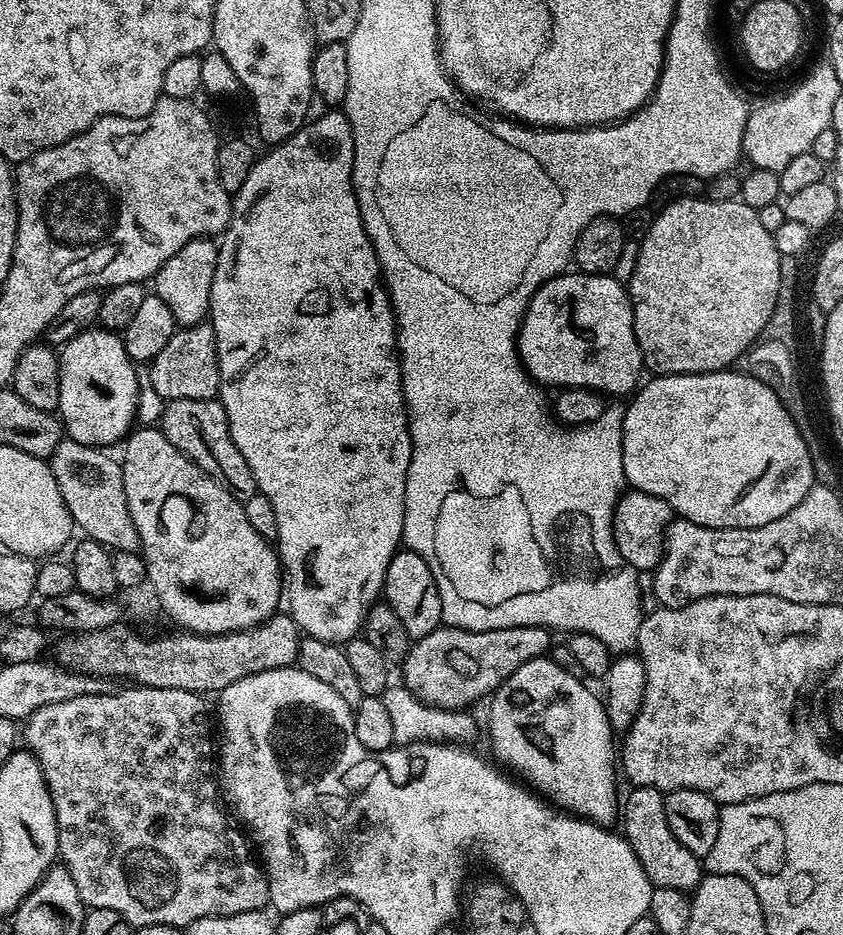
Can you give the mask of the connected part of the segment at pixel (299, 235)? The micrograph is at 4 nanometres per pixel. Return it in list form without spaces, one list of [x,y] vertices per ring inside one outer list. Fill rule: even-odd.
[[[328,110],[325,116],[320,116],[317,120],[309,119],[303,128],[299,128],[291,140],[275,145],[265,156],[261,155],[256,163],[252,165],[252,170],[246,182],[240,188],[240,191],[234,196],[234,211],[232,221],[228,223],[227,228],[222,233],[222,247],[216,253],[216,269],[214,270],[214,282],[210,286],[210,323],[214,334],[216,335],[216,357],[220,359],[220,391],[218,399],[220,405],[226,410],[226,418],[230,426],[230,434],[234,438],[234,446],[242,450],[242,458],[250,466],[250,470],[256,479],[258,491],[270,498],[270,506],[274,506],[276,515],[276,535],[275,539],[280,540],[278,551],[282,565],[283,575],[286,577],[286,608],[295,622],[296,627],[300,629],[304,636],[313,636],[316,640],[325,640],[331,644],[343,645],[363,629],[364,618],[368,614],[369,608],[377,603],[384,587],[384,575],[390,566],[390,562],[395,558],[398,549],[401,547],[404,538],[404,495],[406,494],[406,474],[412,461],[412,439],[408,433],[408,414],[404,406],[404,384],[400,380],[400,358],[396,346],[396,318],[392,315],[392,301],[388,294],[388,289],[382,283],[380,264],[376,261],[376,251],[372,245],[372,240],[366,234],[364,223],[360,217],[360,207],[356,201],[356,191],[352,188],[352,163],[354,162],[354,138],[352,137],[352,127],[347,116],[340,110]],[[264,195],[276,196],[276,204],[269,208],[264,208]]]

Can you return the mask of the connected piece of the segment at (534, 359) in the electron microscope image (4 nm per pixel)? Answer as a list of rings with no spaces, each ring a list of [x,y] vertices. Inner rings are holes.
[[[572,270],[547,280],[528,302],[520,326],[518,351],[523,367],[533,381],[541,385],[560,384],[564,388],[592,387],[602,394],[631,393],[638,384],[636,375],[640,368],[645,367],[644,356],[640,353],[634,334],[632,297],[629,289],[612,274],[589,274]]]

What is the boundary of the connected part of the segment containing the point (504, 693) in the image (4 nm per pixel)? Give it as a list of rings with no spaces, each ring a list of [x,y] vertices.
[[[547,655],[539,656],[530,662],[520,664],[518,670],[514,670],[514,674],[507,676],[504,683],[501,684],[495,692],[491,693],[490,701],[492,700],[492,705],[488,708],[488,736],[492,739],[492,752],[496,755],[496,757],[494,757],[495,763],[507,769],[513,777],[527,782],[530,785],[531,791],[543,797],[549,805],[555,806],[557,809],[563,810],[565,813],[571,814],[577,818],[590,820],[593,824],[612,826],[612,823],[614,823],[615,820],[617,823],[618,820],[618,796],[616,800],[618,752],[617,749],[616,752],[612,749],[614,731],[611,722],[608,720],[605,701],[601,699],[600,696],[599,698],[596,697],[583,683],[585,683],[585,681],[581,679],[581,677],[570,674],[566,670],[562,670],[562,666],[558,666]]]

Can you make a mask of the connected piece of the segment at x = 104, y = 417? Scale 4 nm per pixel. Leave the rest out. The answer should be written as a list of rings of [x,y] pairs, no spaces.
[[[92,326],[78,333],[76,336],[71,336],[69,340],[63,341],[61,348],[64,349],[59,349],[58,352],[60,365],[60,406],[58,416],[62,421],[63,427],[66,429],[67,435],[73,440],[93,446],[109,446],[108,444],[114,443],[115,440],[117,440],[117,442],[123,441],[125,437],[129,435],[130,429],[133,427],[132,419],[136,416],[136,399],[140,396],[140,384],[136,381],[137,365],[128,357],[128,351],[126,350],[123,339],[121,339],[115,331],[109,330],[103,326]]]

